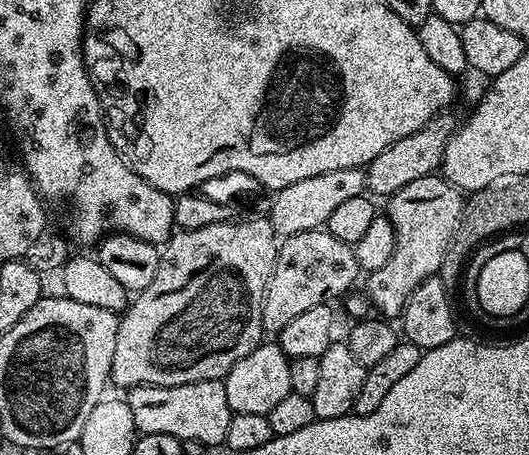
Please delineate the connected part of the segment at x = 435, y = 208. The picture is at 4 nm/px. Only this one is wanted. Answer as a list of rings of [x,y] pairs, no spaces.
[[[436,173],[418,177],[418,181],[410,181],[410,185],[402,185],[402,189],[387,196],[386,214],[396,234],[394,253],[382,269],[369,271],[366,275],[368,299],[380,310],[377,312],[383,318],[392,321],[395,315],[396,318],[403,316],[410,293],[414,293],[422,281],[433,278],[439,272],[451,238],[458,229],[465,200],[460,188]]]

